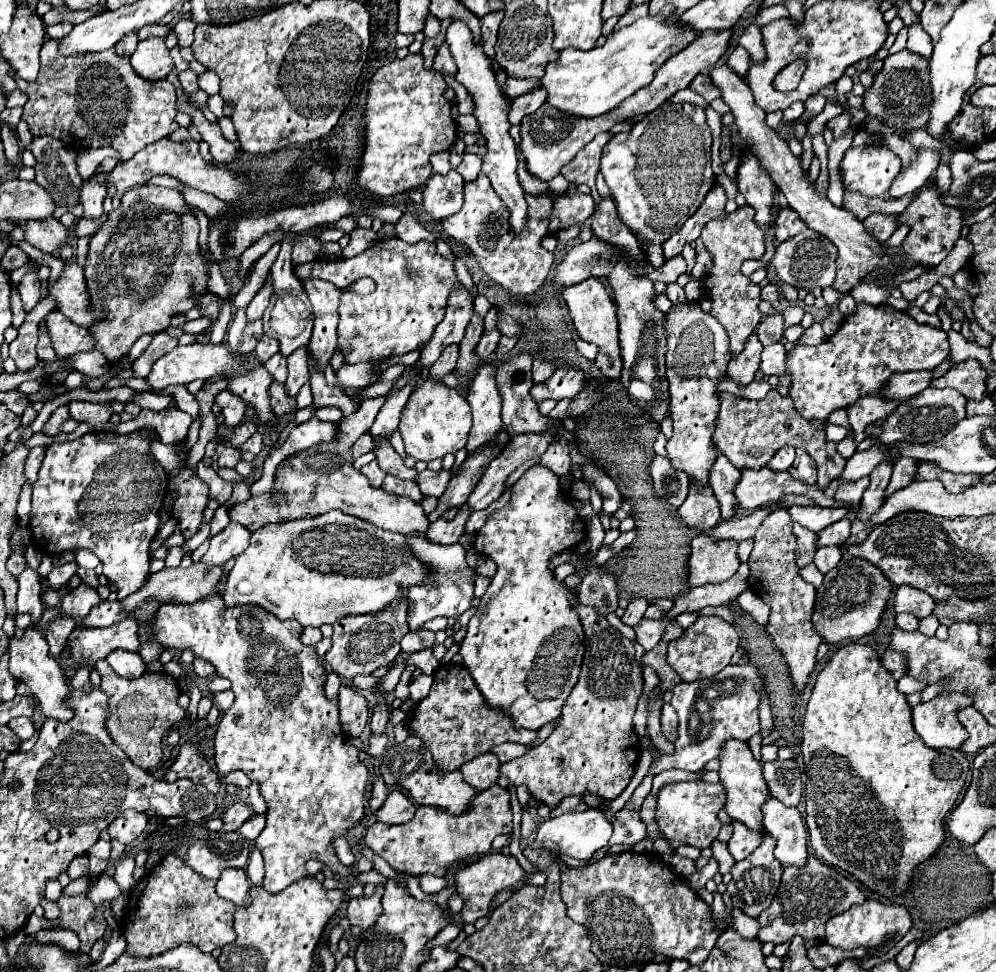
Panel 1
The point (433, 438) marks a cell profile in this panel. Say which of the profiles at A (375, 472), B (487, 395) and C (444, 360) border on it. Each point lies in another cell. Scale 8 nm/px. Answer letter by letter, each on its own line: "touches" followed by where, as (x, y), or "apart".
A: apart
B: touches (471, 420)
C: touches (434, 381)

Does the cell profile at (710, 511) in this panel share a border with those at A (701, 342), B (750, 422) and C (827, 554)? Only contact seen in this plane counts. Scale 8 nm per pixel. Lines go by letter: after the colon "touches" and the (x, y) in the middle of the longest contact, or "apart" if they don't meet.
A: touches (699, 483)
B: apart
C: apart

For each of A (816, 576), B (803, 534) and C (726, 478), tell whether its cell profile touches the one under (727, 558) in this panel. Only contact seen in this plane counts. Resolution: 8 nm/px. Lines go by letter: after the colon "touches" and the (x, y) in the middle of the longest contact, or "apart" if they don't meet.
A: apart
B: apart
C: apart

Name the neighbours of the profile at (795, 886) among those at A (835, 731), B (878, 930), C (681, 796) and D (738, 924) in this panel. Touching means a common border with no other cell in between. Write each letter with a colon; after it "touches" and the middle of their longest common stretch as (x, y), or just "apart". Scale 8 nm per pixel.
A: touches (835, 868)
B: touches (839, 913)
C: apart
D: touches (759, 929)

